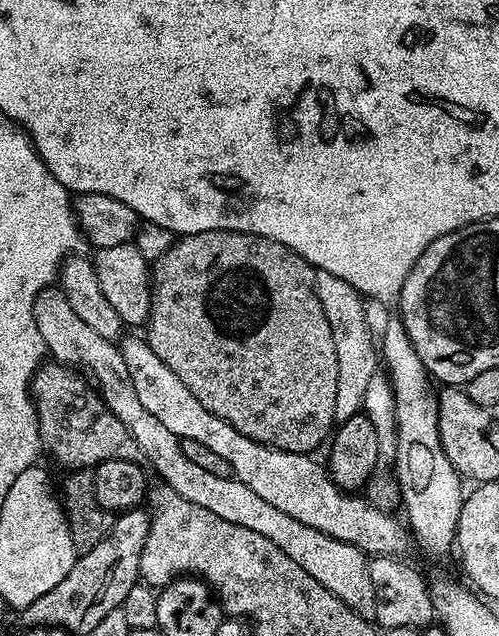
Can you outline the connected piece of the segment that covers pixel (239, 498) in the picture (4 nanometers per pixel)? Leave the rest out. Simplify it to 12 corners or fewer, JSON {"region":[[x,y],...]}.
{"region":[[59,287],[34,316],[47,355],[95,381],[167,487],[270,538],[360,616],[375,617],[361,548],[282,514],[182,454],[119,347]]}

